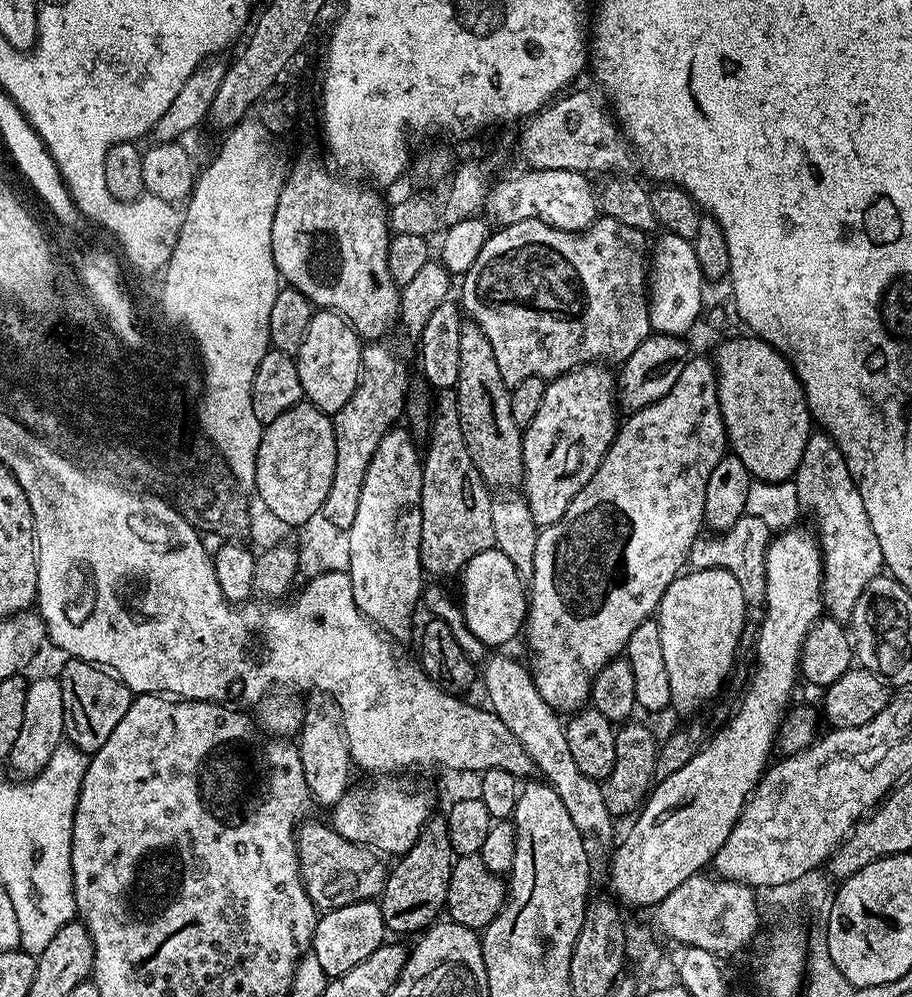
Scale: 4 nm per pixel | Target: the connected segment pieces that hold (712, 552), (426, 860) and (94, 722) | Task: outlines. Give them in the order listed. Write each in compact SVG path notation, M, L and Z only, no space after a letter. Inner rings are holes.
M747 514L735 517L731 524L732 529L729 532L722 533L721 536L701 535L690 550L688 564L693 569L721 568L730 574L734 574L734 578L738 578L738 582L742 586L744 597L750 602L759 601L766 594L766 558L768 557L768 545L770 543L770 530L766 526L766 522L762 522L762 518L754 518Z
M434 814L424 824L423 830L420 831L418 836L418 842L395 861L396 869L393 872L391 869L390 879L387 881L384 894L378 900L382 910L382 918L384 919L384 927L389 933L416 932L415 934L420 934L441 919L448 902L448 883L452 877L452 866L454 863L454 853L446 819L445 815Z
M71 658L63 662L64 669L58 673L58 679L62 690L65 741L85 754L102 750L106 738L114 734L114 726L118 726L126 710L130 710L134 693L123 684L119 676L109 669L101 668L99 664Z

